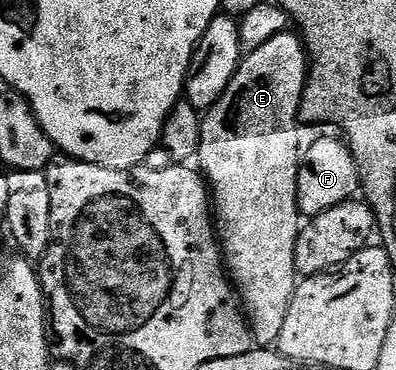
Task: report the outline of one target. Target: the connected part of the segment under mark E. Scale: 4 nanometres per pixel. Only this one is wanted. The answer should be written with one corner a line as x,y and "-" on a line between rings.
288,30
269,38
265,46
257,46
257,50
244,55
233,82
202,121
197,164
199,162
198,167
213,193
217,235
229,269
229,279
246,309
252,341
259,346
278,345
281,326
285,326
285,314
289,314
289,302
297,283
295,243
301,227
297,202
297,174
301,159
299,103
303,87
307,85
308,67
306,47
294,31

